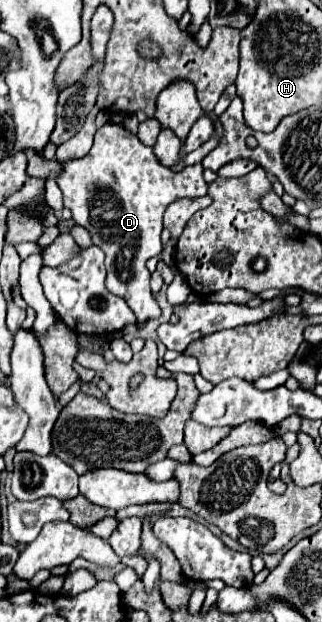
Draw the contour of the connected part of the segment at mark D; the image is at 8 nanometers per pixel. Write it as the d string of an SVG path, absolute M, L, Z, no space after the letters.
M107 123L95 133L95 143L83 159L69 161L63 167L63 173L57 179L57 185L63 193L63 203L73 211L73 219L77 225L85 227L91 237L93 245L101 247L105 253L105 267L107 267L107 289L127 301L131 311L135 313L137 321L149 321L161 315L157 301L149 289L149 269L145 263L161 253L161 231L163 231L163 213L175 199L195 199L207 195L207 183L203 179L203 165L185 167L181 173L173 173L169 167L163 167L151 147L145 147L135 135L127 133L121 125Z

